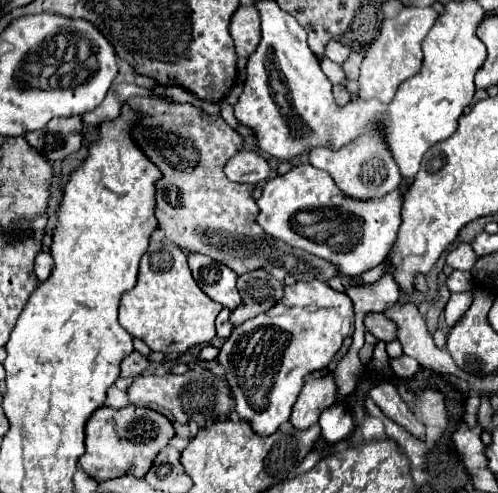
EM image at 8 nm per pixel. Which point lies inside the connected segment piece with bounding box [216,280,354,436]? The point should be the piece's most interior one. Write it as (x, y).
(265, 360)

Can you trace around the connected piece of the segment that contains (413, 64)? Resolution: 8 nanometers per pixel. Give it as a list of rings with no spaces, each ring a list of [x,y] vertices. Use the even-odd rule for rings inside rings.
[[[404,6],[396,18],[384,20],[378,38],[370,44],[362,60],[360,70],[360,98],[378,98],[380,102],[390,102],[396,94],[396,88],[420,72],[424,54],[422,54],[422,40],[430,32],[432,24],[438,20],[438,12],[434,8],[416,8]]]

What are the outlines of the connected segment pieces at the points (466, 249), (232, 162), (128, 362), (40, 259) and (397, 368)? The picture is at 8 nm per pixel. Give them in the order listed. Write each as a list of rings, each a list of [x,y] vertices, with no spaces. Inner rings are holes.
[[[460,242],[456,248],[452,248],[448,252],[448,258],[446,258],[446,262],[454,264],[454,268],[464,268],[458,264],[474,264],[476,260],[478,260],[478,256],[472,252],[470,244],[466,244],[466,242]]]
[[[240,150],[226,162],[224,174],[228,180],[238,184],[258,184],[270,176],[270,166],[258,152]]]
[[[132,352],[130,356],[126,356],[124,360],[122,360],[122,372],[120,372],[120,376],[124,376],[124,378],[128,378],[128,376],[138,376],[138,374],[142,374],[146,368],[148,368],[148,358],[144,358],[142,354],[138,354],[138,352]]]
[[[40,252],[34,262],[34,274],[38,282],[44,282],[50,276],[50,272],[52,272],[52,256],[48,252]]]
[[[402,354],[400,358],[394,358],[394,360],[390,358],[390,370],[392,370],[394,376],[398,376],[398,378],[412,378],[418,368],[420,368],[418,360],[414,360],[414,358],[406,356],[406,354]]]

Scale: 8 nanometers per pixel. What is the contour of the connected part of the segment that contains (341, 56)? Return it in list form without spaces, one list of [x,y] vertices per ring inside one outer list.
[[[330,42],[328,46],[326,46],[326,58],[330,58],[332,62],[336,62],[336,64],[342,64],[346,58],[348,58],[348,54],[350,54],[350,50],[344,46],[344,44],[340,44],[340,42]]]

